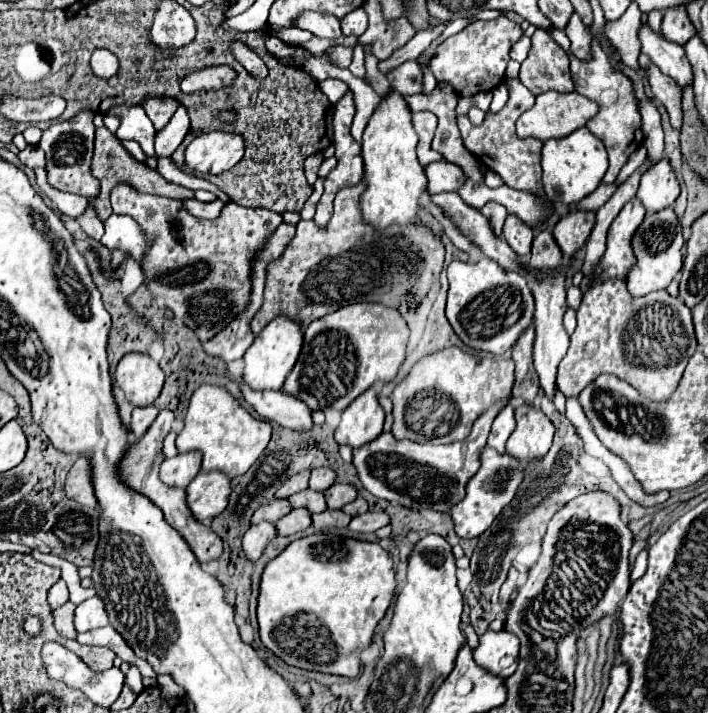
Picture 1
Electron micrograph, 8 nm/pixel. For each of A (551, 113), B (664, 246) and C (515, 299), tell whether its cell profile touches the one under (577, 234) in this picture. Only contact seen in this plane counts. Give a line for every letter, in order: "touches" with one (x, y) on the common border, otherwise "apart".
A: apart
B: apart
C: apart

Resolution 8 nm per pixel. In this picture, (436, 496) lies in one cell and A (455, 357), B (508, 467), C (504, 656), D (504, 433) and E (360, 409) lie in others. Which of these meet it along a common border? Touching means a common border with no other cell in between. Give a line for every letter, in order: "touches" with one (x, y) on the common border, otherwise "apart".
A: touches (449, 442)
B: touches (469, 480)
C: apart
D: touches (492, 423)
E: touches (369, 443)

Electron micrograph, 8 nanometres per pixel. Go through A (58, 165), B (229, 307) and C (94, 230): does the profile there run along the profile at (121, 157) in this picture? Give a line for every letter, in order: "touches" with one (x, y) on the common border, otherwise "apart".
A: touches (91, 162)
B: touches (138, 192)
C: touches (96, 211)

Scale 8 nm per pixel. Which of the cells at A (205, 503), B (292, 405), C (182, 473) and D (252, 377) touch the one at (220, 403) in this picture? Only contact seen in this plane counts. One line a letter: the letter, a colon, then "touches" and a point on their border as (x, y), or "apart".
A: touches (216, 471)
B: touches (261, 418)
C: touches (192, 451)
D: apart

